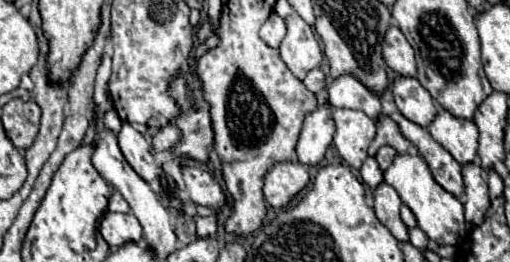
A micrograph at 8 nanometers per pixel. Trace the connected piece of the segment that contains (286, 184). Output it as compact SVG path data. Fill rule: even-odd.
M276 162L264 176L264 198L270 206L282 208L308 184L308 170L300 162Z

